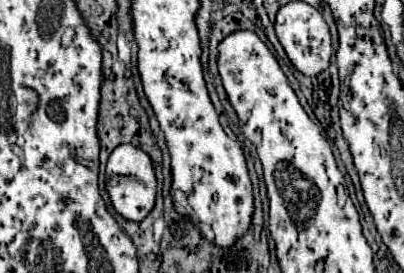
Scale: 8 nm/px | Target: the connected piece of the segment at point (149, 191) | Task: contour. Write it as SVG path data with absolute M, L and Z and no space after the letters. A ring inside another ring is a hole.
M129 143L119 145L111 153L107 163L107 191L119 215L123 215L129 221L143 221L155 207L155 197L157 197L157 177L153 159L135 145Z

